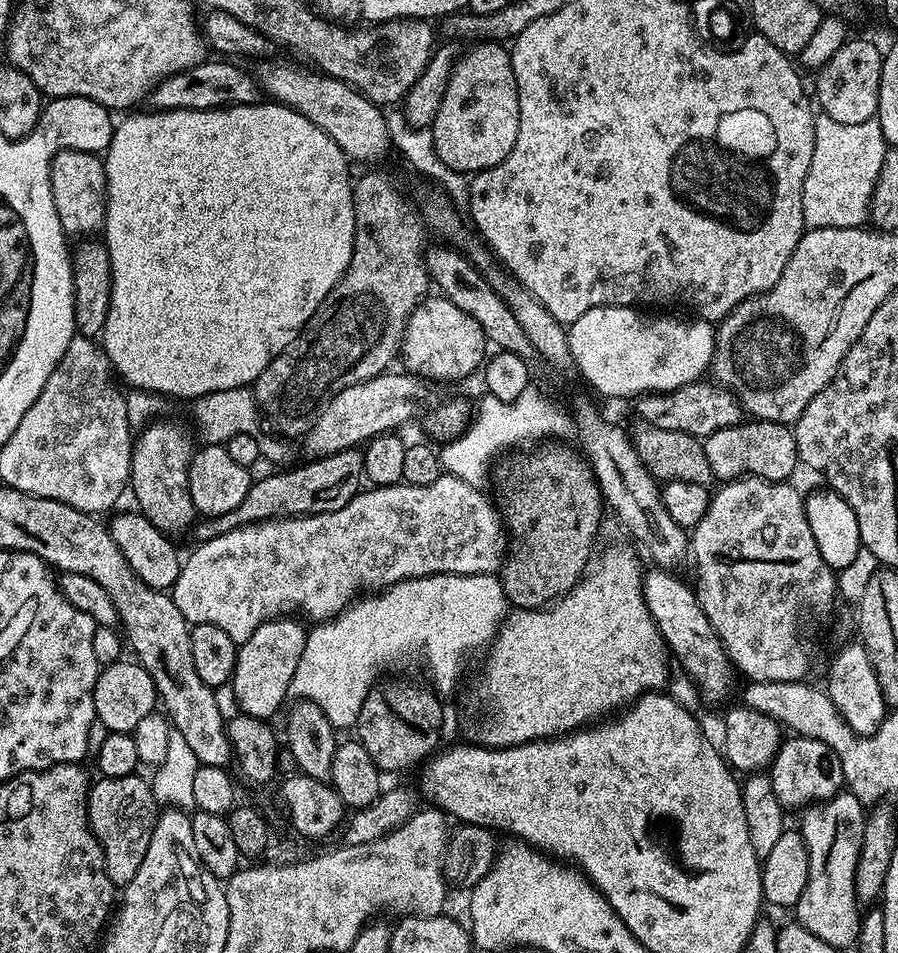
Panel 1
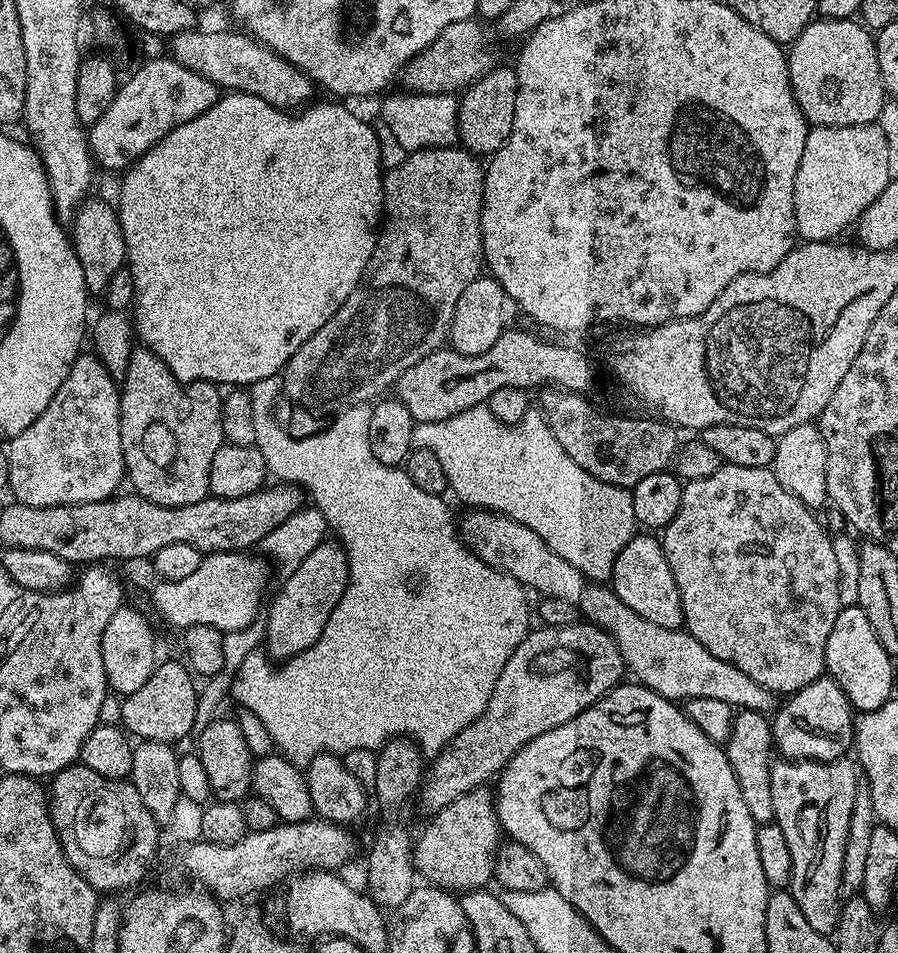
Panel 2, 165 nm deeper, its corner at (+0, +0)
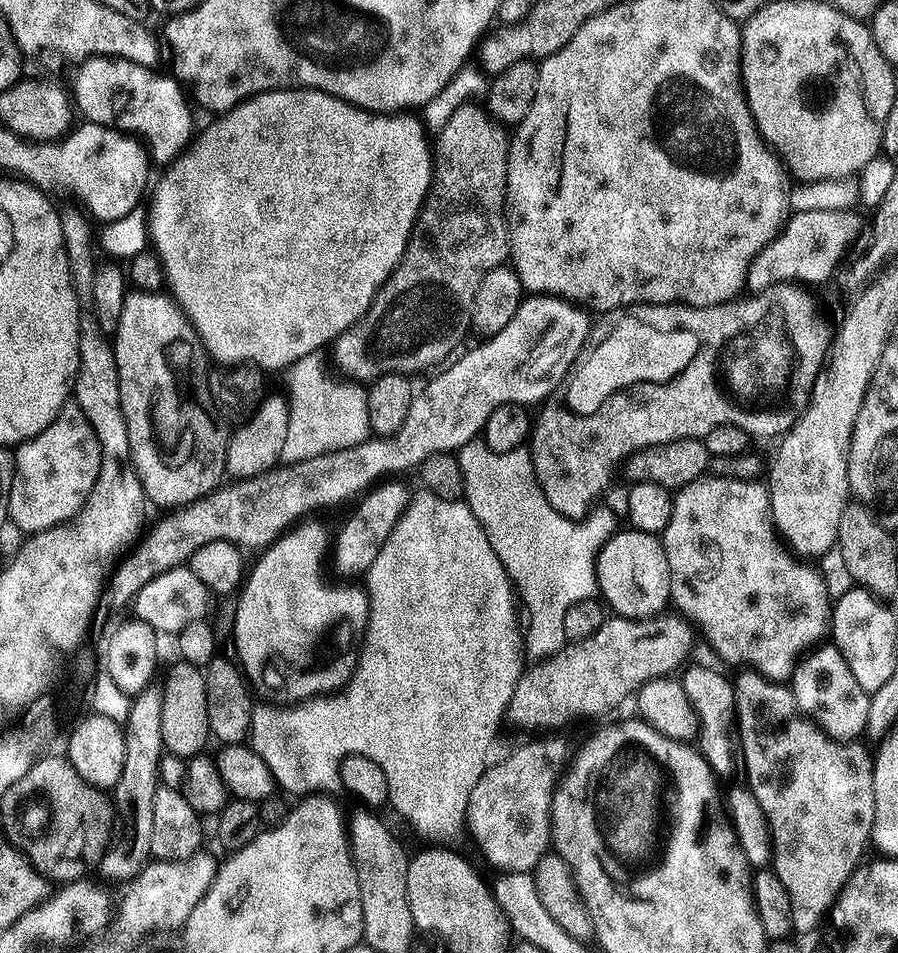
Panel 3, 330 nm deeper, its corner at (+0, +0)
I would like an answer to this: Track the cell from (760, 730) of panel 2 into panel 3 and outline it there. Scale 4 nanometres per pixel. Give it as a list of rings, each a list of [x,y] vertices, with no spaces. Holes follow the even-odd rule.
[[[687,668],[683,669],[682,683],[686,698],[690,698],[690,706],[694,706],[700,719],[698,750],[717,777],[732,776],[738,772],[738,744],[734,739],[737,731],[736,689],[733,681],[712,668]]]

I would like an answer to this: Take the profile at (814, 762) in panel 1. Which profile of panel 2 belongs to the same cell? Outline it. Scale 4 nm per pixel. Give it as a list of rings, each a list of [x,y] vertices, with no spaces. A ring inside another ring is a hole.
[[[831,678],[810,682],[802,690],[791,693],[788,700],[775,709],[771,717],[772,742],[775,751],[786,760],[841,759],[854,744],[854,709],[846,694]]]

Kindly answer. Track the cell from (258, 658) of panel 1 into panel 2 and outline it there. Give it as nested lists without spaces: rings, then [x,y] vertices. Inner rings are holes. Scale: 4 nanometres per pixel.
[[[328,538],[312,553],[307,554],[300,568],[283,577],[284,585],[276,592],[272,605],[267,605],[263,647],[273,661],[283,662],[302,654],[326,630],[334,606],[342,598],[348,585],[348,553],[343,544]]]

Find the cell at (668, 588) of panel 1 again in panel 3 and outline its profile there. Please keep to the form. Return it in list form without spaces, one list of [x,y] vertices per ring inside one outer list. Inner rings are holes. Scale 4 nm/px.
[[[627,531],[613,532],[596,556],[596,587],[603,603],[615,615],[646,620],[661,615],[667,609],[664,607],[669,607],[672,599],[670,566],[666,562],[664,542],[659,535]]]

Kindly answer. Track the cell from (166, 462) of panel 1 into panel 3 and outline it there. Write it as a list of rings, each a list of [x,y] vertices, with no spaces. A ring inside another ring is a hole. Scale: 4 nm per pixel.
[[[129,291],[124,297],[122,314],[118,318],[112,349],[116,355],[116,365],[118,366],[118,386],[122,394],[122,414],[126,414],[126,434],[130,434],[131,462],[136,468],[138,478],[142,482],[142,490],[147,503],[149,505],[157,504],[158,507],[164,508],[162,510],[180,509],[187,504],[192,504],[196,500],[202,499],[204,496],[210,495],[221,487],[222,481],[226,476],[224,467],[226,466],[226,450],[228,449],[230,428],[224,425],[226,423],[225,417],[220,409],[217,408],[214,398],[208,389],[207,375],[210,371],[210,357],[204,351],[204,343],[200,340],[200,335],[196,333],[194,326],[188,320],[187,314],[180,309],[180,305],[168,294]]]

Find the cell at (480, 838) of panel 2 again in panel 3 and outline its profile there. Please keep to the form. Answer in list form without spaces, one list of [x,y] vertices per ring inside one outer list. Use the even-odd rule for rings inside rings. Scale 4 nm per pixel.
[[[540,738],[514,749],[505,760],[489,763],[470,794],[467,835],[472,835],[481,854],[504,874],[535,869],[550,848],[552,794],[558,780],[552,764],[563,765],[569,752],[560,740],[536,739]]]

